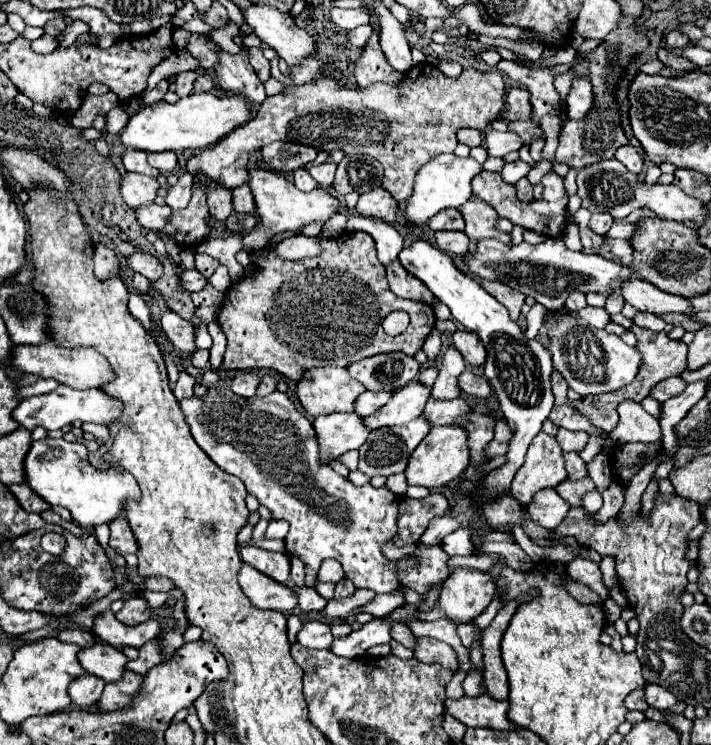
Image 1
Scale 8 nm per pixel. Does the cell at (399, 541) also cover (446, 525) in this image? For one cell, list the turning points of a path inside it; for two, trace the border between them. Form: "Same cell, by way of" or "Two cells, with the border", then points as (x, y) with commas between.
Two cells, with the border (419, 544), (420, 539), (424, 534), (424, 531), (428, 528), (428, 525), (431, 524), (433, 520), (435, 520), (436, 517), (443, 517), (454, 514)

